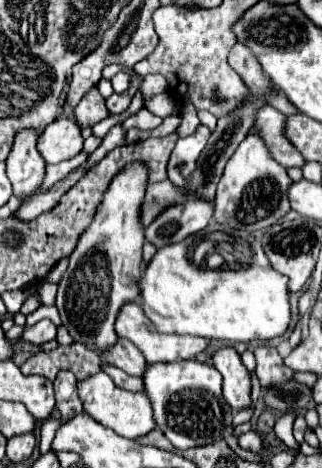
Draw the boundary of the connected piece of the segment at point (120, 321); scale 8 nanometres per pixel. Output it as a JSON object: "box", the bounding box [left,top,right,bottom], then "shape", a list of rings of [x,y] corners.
{"box":[114,302,208,362],"shape":[[[126,302],[122,306],[122,310],[118,312],[114,330],[120,338],[130,340],[134,346],[138,346],[138,350],[144,354],[144,358],[148,362],[176,362],[176,360],[188,360],[192,356],[196,356],[198,352],[202,352],[208,346],[206,338],[198,338],[198,336],[180,336],[180,334],[160,334],[154,332],[154,328],[150,328],[150,322],[146,322],[146,318],[142,316],[142,308],[138,308],[136,302]]]}

